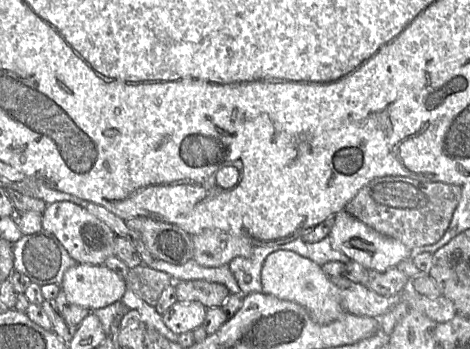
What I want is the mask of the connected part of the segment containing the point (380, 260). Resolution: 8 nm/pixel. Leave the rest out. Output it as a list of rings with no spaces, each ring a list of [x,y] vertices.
[[[346,210],[335,215],[335,223],[329,234],[332,247],[343,252],[351,260],[361,264],[368,270],[383,272],[392,267],[397,267],[400,262],[410,257],[411,249],[402,242],[383,235],[359,221]]]

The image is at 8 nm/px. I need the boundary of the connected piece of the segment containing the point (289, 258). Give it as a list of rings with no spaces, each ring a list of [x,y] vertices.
[[[281,250],[265,259],[261,270],[263,293],[304,307],[314,322],[327,325],[340,318],[343,309],[335,284],[324,274],[322,267],[293,251]]]

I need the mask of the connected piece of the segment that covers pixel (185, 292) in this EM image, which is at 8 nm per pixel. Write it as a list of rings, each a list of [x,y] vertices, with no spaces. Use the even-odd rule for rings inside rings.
[[[205,280],[175,281],[177,301],[200,302],[206,308],[222,307],[231,293],[226,286]]]

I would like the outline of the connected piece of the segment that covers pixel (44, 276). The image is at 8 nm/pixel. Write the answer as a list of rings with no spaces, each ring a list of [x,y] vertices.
[[[44,230],[34,234],[23,235],[17,242],[12,244],[12,249],[14,271],[26,275],[32,283],[36,283],[39,286],[58,284],[61,287],[64,273],[77,263],[71,258],[59,240],[53,234]]]

